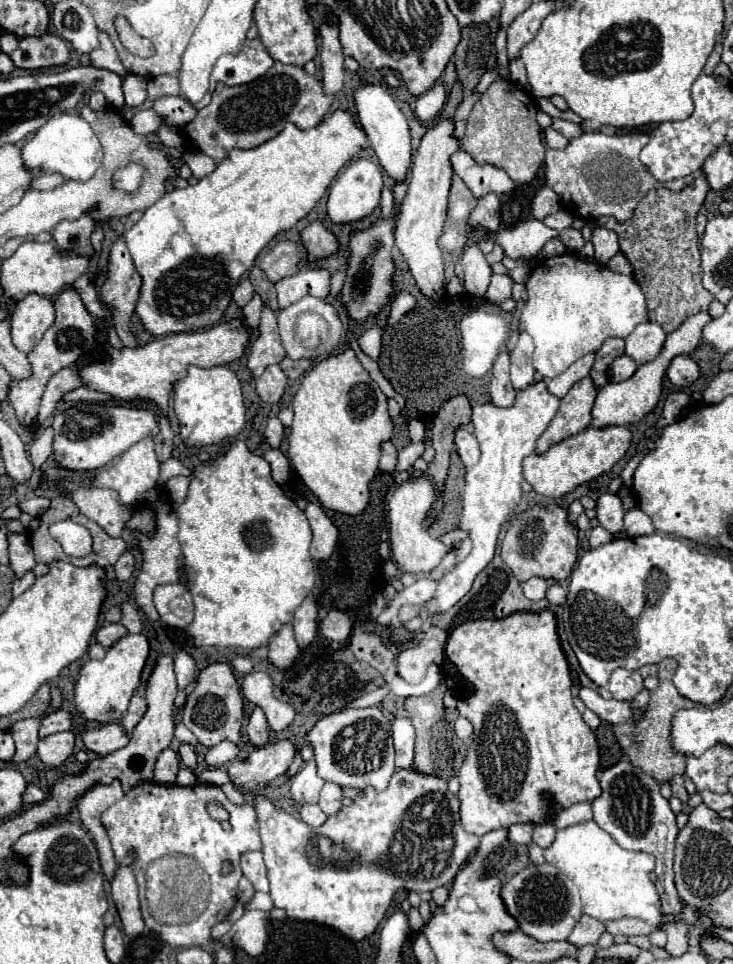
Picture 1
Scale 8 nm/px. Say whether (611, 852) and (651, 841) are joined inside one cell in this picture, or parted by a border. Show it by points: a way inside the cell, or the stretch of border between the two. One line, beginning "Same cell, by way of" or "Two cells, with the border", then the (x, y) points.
Two cells, with the border (593, 820), (606, 833), (609, 833), (620, 847), (628, 851), (651, 853), (655, 857), (655, 869), (653, 871)

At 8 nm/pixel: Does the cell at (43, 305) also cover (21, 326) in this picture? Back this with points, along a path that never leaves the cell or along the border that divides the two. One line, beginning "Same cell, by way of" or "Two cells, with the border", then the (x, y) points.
Same cell, by way of (28, 326)

